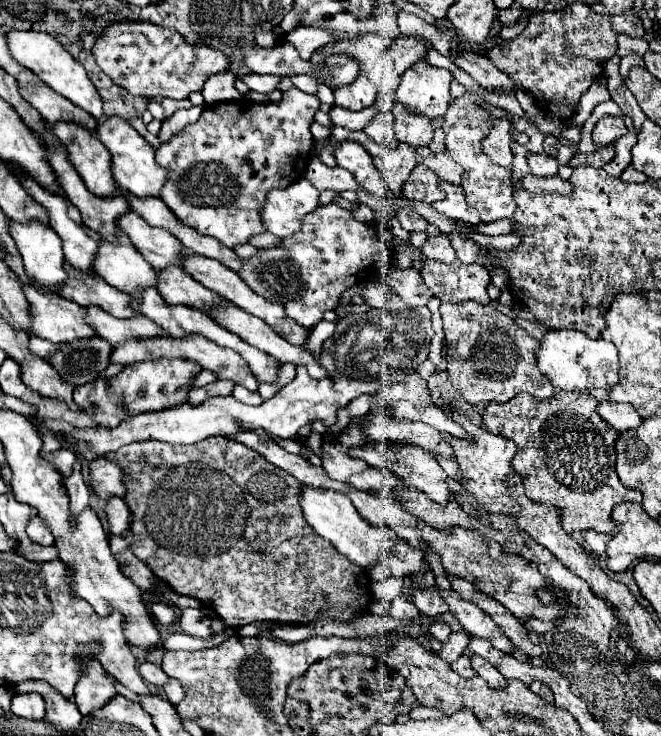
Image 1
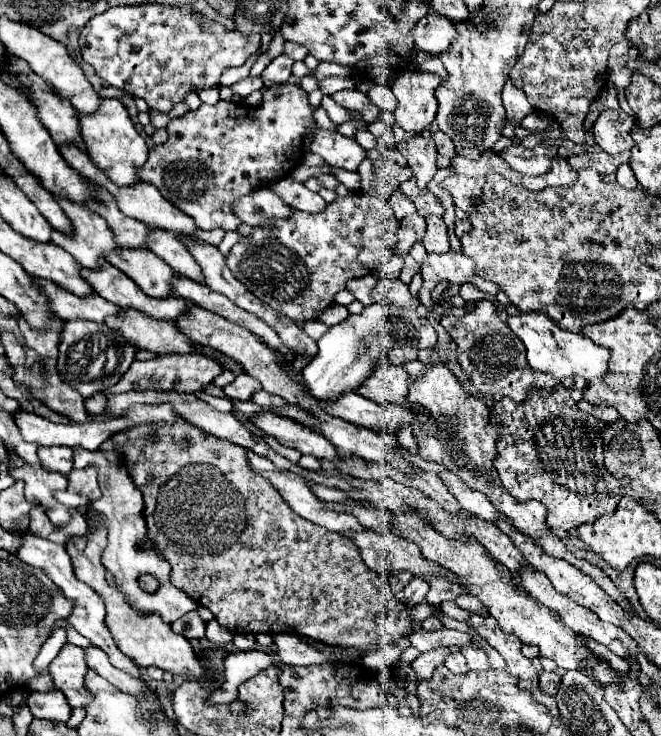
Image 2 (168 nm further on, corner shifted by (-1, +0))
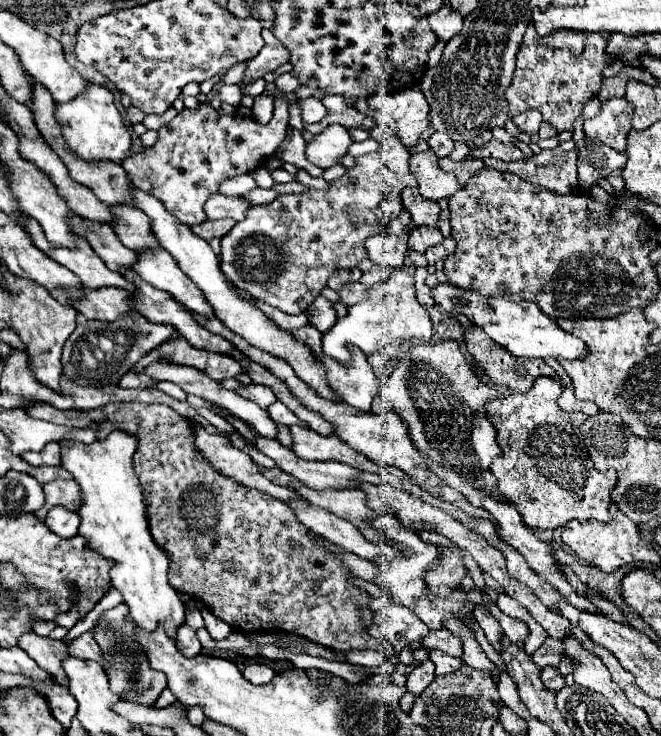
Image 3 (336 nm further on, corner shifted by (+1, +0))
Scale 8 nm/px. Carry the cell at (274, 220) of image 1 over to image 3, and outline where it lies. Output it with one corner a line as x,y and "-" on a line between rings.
212,195
206,205
204,211
210,219
224,219
230,217
234,221
242,221
246,217
246,211
252,207
250,201
246,201
244,197
226,197
226,195

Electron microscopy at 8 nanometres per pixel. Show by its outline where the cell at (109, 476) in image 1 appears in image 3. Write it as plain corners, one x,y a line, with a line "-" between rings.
56,479
52,483
42,485
44,493
46,493
46,503
42,509
38,509
34,515
44,519
46,513
54,507
54,505
64,505
70,511
78,511
80,505
84,503
84,495
80,495
80,485
76,485
74,479
64,481
64,479

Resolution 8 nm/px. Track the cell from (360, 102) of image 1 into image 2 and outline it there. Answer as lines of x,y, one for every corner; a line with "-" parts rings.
358,89
338,91
336,95
332,95
332,99
353,114
358,115
364,123
372,123
378,119
378,113
380,113
378,107
368,99
366,93
358,91

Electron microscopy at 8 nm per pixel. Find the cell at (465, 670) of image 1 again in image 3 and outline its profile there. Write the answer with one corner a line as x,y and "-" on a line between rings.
430,651
430,659
436,665
436,675
446,675
446,673
454,673
456,669
460,669
462,659
460,657
452,657
448,653
442,651

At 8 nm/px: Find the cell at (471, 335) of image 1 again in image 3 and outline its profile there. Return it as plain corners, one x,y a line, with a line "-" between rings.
470,323
470,327
464,329
464,343
466,343
466,349
468,353
472,355
474,363
482,369
482,373
496,385
504,385
508,387
510,391
514,393
526,393
534,381
540,377
540,375
546,375
546,377
554,377
554,369
550,365
546,365
544,359
532,359
532,361
522,361
518,359
516,355
508,353
508,349
504,349
504,345
494,345
494,341
482,331
482,329
476,329
476,325

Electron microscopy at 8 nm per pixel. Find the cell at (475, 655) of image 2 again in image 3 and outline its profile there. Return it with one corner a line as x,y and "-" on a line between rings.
440,629
440,631
432,631
428,637
422,639
422,647
426,649
440,649
448,655
454,655
454,657
462,657
464,651
462,651
462,643
460,639
456,639
448,629

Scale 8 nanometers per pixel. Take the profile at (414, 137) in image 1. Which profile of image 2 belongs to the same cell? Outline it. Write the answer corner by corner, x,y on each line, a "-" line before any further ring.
412,135
408,141
398,143
398,151
408,161
408,167
412,169
412,173
418,181
418,187
426,189
430,179
438,171
438,167
436,167
438,151
436,151
434,141
430,137
426,139
422,135

